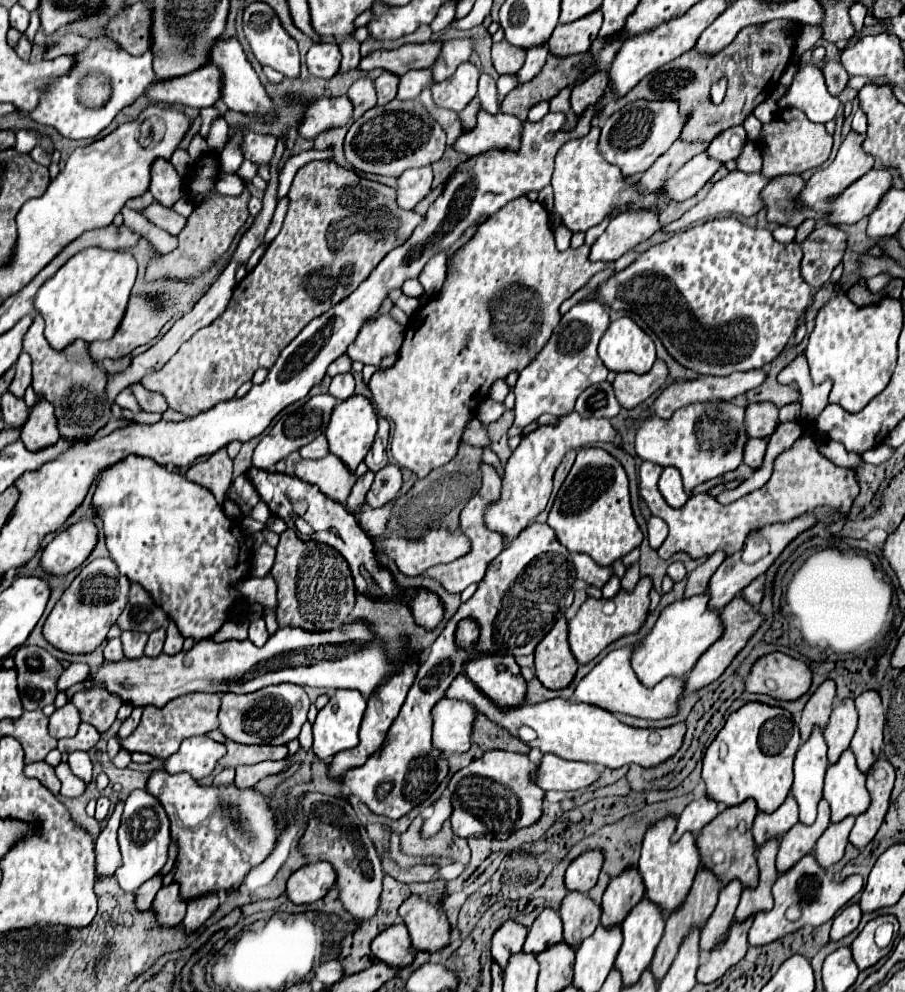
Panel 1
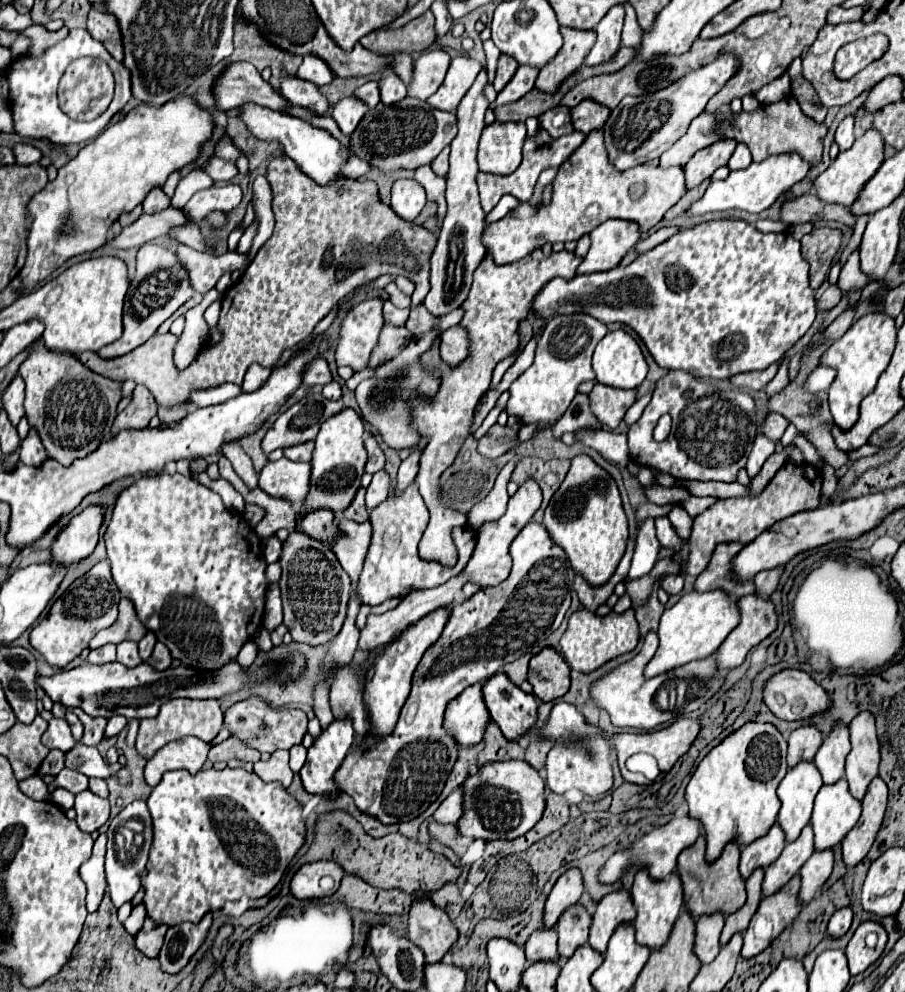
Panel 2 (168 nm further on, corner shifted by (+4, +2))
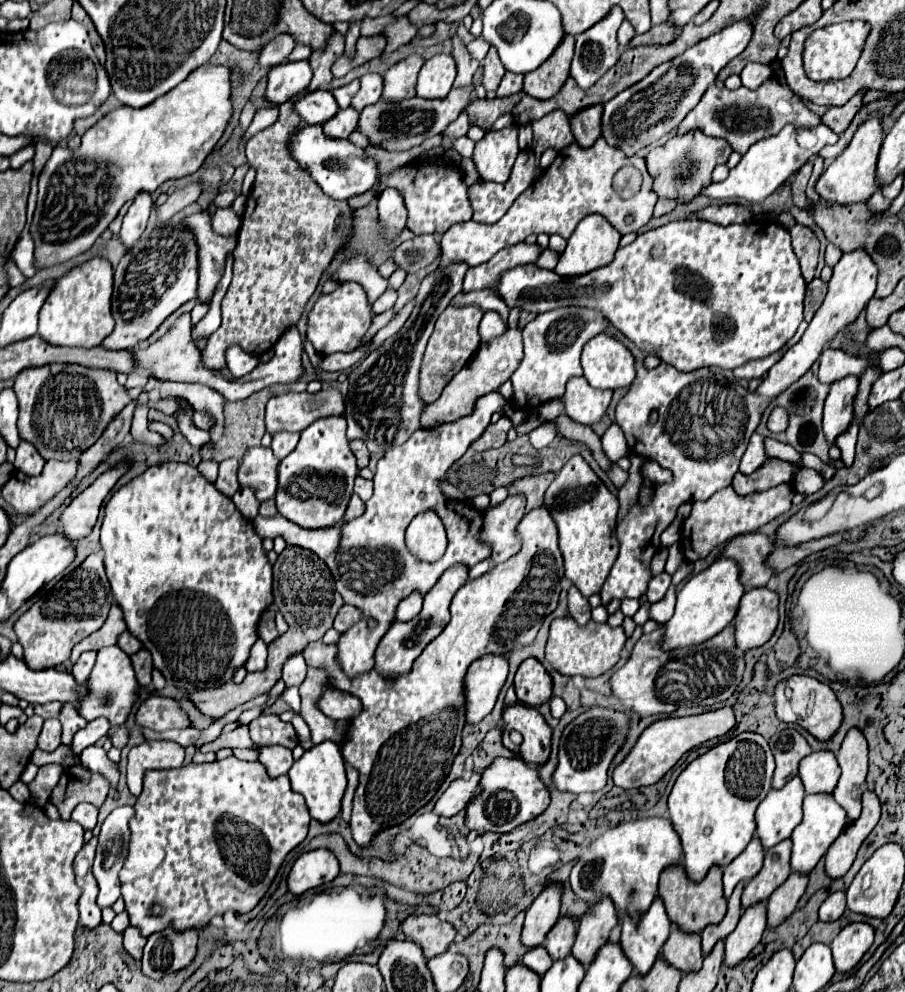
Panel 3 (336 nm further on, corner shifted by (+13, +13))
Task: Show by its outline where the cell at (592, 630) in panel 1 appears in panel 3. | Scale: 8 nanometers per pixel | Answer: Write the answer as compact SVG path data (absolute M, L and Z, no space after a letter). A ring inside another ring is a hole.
M560 617L560 619L554 619L550 625L550 637L546 643L546 661L558 673L568 675L568 677L574 677L574 675L598 677L618 663L624 643L626 643L626 635L622 627L612 629L606 623L600 625L594 621L582 627L582 625L576 625L572 617Z

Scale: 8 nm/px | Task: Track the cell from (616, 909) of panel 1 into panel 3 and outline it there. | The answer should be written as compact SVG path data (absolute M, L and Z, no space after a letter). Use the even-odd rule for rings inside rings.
M602 899L596 907L590 907L588 913L580 919L576 943L572 947L572 955L588 969L594 961L598 949L606 945L608 933L618 925L618 917L610 899Z

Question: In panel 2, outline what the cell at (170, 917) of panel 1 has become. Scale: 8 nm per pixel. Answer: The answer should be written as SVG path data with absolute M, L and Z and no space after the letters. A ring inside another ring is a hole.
M145 918L143 928L135 934L135 942L137 948L149 956L157 956L161 946L163 946L163 938L165 938L167 926L165 924L157 924L153 918Z

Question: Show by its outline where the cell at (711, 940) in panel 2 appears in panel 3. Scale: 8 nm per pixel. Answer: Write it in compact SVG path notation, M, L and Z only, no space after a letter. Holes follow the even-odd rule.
M674 929L668 941L662 947L662 959L676 967L682 975L698 971L702 965L702 951L700 951L700 935L698 933L682 933Z

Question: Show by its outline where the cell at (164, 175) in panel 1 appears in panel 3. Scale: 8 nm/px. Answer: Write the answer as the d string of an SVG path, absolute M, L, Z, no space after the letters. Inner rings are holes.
M140 193L132 207L128 209L126 217L124 217L124 223L122 223L122 231L120 231L120 239L124 243L126 249L132 249L134 243L140 239L140 235L144 233L146 229L146 221L148 221L148 215L150 215L150 209L152 209L152 199L148 193Z

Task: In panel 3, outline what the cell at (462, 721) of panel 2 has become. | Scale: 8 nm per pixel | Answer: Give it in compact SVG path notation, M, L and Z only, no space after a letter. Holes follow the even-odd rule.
M484 655L474 661L466 675L466 707L468 725L480 723L494 707L500 689L506 683L508 657Z

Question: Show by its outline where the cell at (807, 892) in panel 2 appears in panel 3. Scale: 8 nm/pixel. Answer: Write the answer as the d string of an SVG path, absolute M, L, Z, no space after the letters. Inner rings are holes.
M792 873L782 887L778 887L770 899L766 901L766 915L768 915L768 929L774 929L778 927L780 923L784 923L790 913L794 913L796 905L798 905L798 899L804 895L804 889L806 889L806 883L808 883L808 877L802 877L802 875L796 875Z

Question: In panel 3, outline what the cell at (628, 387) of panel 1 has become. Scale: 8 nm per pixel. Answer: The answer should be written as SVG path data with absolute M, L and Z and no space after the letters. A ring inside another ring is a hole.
M572 377L566 385L566 393L562 397L564 413L582 425L592 425L600 421L606 413L612 399L612 391L598 391L588 385L584 377Z

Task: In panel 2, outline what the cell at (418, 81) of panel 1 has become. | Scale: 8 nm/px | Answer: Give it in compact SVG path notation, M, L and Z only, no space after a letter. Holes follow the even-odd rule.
M395 72L383 76L379 80L379 84L381 84L381 102L383 104L395 104L407 96L407 86L401 82L401 78Z

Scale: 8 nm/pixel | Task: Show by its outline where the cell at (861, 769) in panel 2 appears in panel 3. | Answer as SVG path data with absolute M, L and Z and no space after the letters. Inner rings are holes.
M850 729L836 759L842 775L834 791L834 801L846 811L852 823L860 817L860 797L868 771L868 743L858 729Z

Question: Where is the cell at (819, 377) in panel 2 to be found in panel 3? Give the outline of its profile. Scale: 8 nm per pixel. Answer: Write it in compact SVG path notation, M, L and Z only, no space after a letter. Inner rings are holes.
M826 349L820 357L820 381L826 385L832 385L834 381L840 381L848 375L858 375L866 365L870 363L870 357L858 359L844 351Z

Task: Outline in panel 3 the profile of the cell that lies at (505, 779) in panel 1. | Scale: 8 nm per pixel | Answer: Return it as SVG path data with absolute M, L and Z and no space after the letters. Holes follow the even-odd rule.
M496 759L482 773L482 795L466 807L466 825L480 833L508 833L510 829L538 817L550 803L550 793L538 777L538 769L524 763L522 759Z

